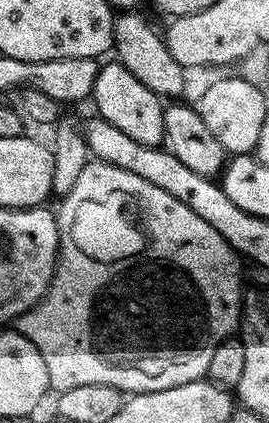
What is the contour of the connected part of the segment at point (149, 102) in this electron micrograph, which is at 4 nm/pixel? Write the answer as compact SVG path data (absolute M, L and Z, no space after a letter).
M119 62L111 63L99 69L92 90L91 99L96 100L99 119L110 122L110 126L118 126L122 134L134 138L134 142L142 142L147 148L161 147L164 142L165 101L155 96L126 66Z

